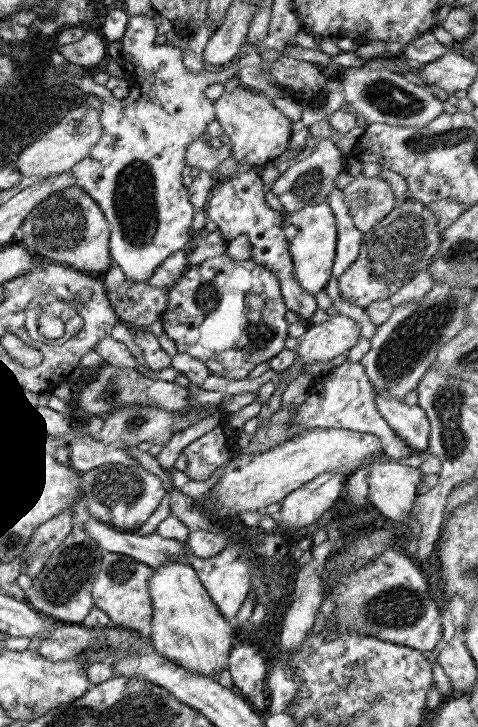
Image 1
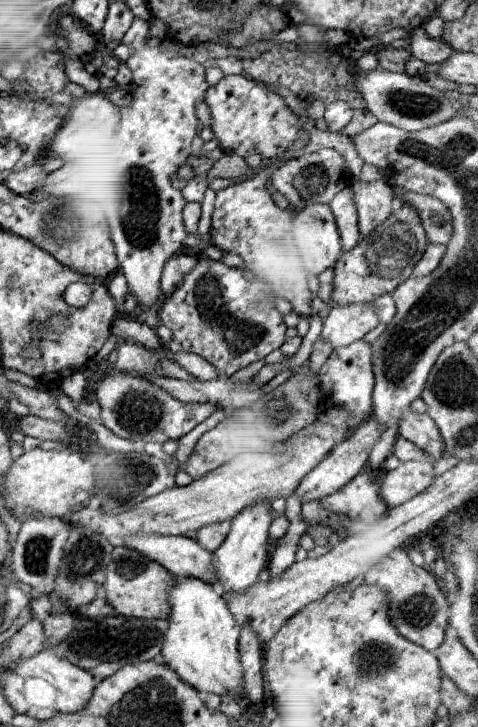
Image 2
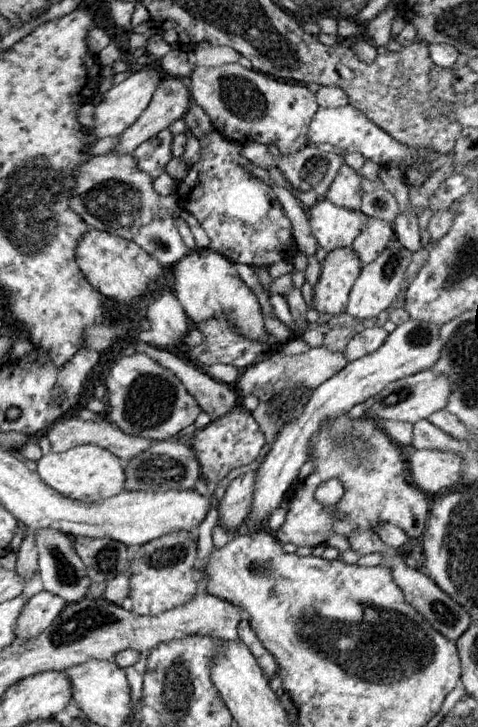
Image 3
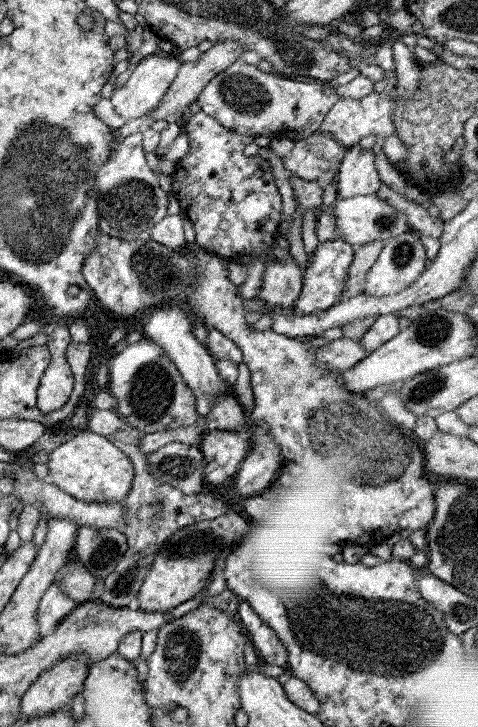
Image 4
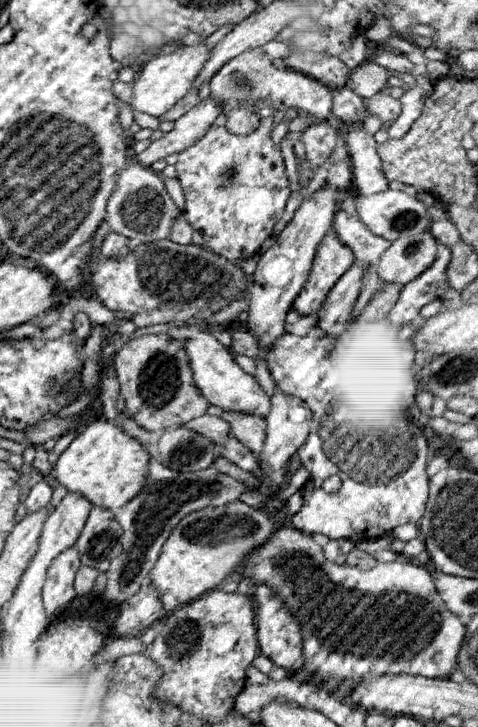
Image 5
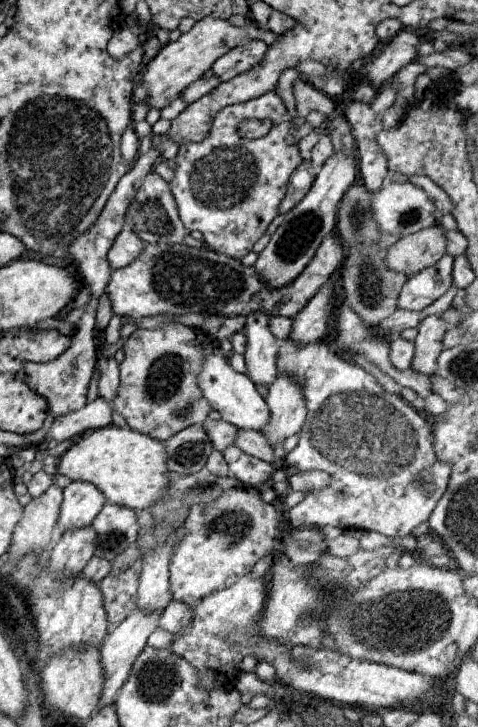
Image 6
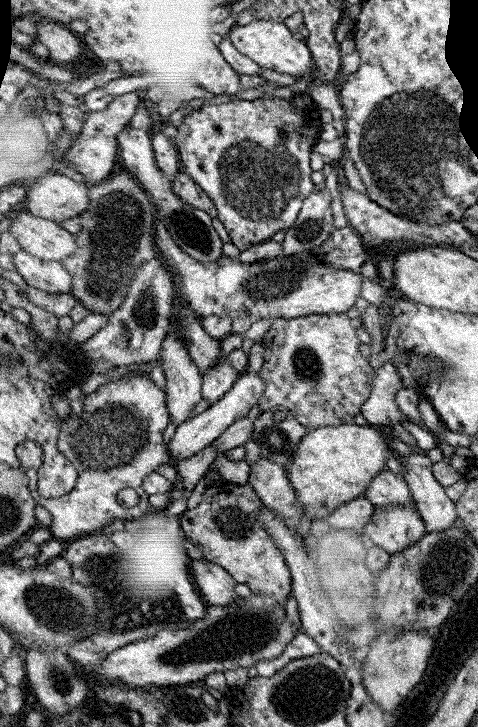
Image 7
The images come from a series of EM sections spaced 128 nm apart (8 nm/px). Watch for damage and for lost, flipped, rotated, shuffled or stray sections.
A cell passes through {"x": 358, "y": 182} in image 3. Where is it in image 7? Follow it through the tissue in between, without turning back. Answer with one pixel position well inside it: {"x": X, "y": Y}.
{"x": 93, "y": 157}

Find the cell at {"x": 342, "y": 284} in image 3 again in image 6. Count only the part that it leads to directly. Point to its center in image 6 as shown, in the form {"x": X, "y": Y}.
{"x": 172, "y": 280}

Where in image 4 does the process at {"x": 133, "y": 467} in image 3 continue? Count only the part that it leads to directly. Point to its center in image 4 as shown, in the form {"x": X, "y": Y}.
{"x": 183, "y": 466}

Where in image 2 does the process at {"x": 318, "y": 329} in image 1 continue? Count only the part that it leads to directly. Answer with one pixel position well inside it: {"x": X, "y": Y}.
{"x": 346, "y": 325}

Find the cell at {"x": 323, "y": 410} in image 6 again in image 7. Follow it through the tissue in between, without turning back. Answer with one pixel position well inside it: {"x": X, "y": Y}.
{"x": 119, "y": 439}

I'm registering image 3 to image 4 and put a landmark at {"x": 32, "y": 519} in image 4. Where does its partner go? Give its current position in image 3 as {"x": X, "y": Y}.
{"x": 35, "y": 521}

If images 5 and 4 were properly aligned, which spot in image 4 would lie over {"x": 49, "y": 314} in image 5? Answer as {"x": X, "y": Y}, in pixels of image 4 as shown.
{"x": 52, "y": 319}

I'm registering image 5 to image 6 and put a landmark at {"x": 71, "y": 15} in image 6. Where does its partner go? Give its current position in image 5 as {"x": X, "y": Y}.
{"x": 70, "y": 24}

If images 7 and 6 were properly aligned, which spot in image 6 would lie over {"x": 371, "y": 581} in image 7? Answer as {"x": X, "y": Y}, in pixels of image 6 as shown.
{"x": 108, "y": 576}

